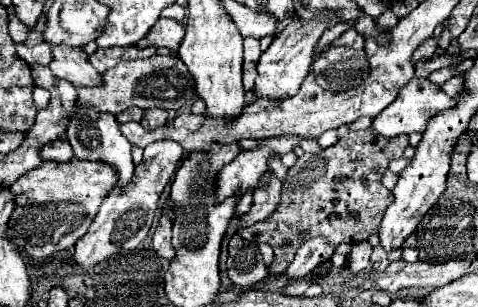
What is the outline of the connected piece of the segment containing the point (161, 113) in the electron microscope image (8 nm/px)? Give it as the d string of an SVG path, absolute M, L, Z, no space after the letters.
M150 108L144 112L144 120L142 120L142 126L144 128L150 128L154 130L156 126L164 126L168 122L168 112L166 110L160 110L160 108Z

